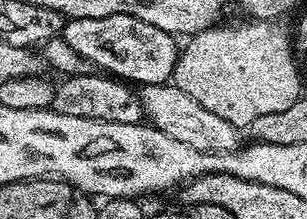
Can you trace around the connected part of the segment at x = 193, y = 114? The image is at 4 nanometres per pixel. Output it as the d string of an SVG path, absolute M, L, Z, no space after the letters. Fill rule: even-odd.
M145 83L138 88L139 100L143 102L145 119L150 126L161 129L161 133L169 133L177 141L185 141L185 145L193 145L193 149L201 149L205 153L220 155L230 151L238 151L240 128L235 127L225 117L217 117L217 113L209 113L201 101L197 101L182 86L171 87L166 83Z

